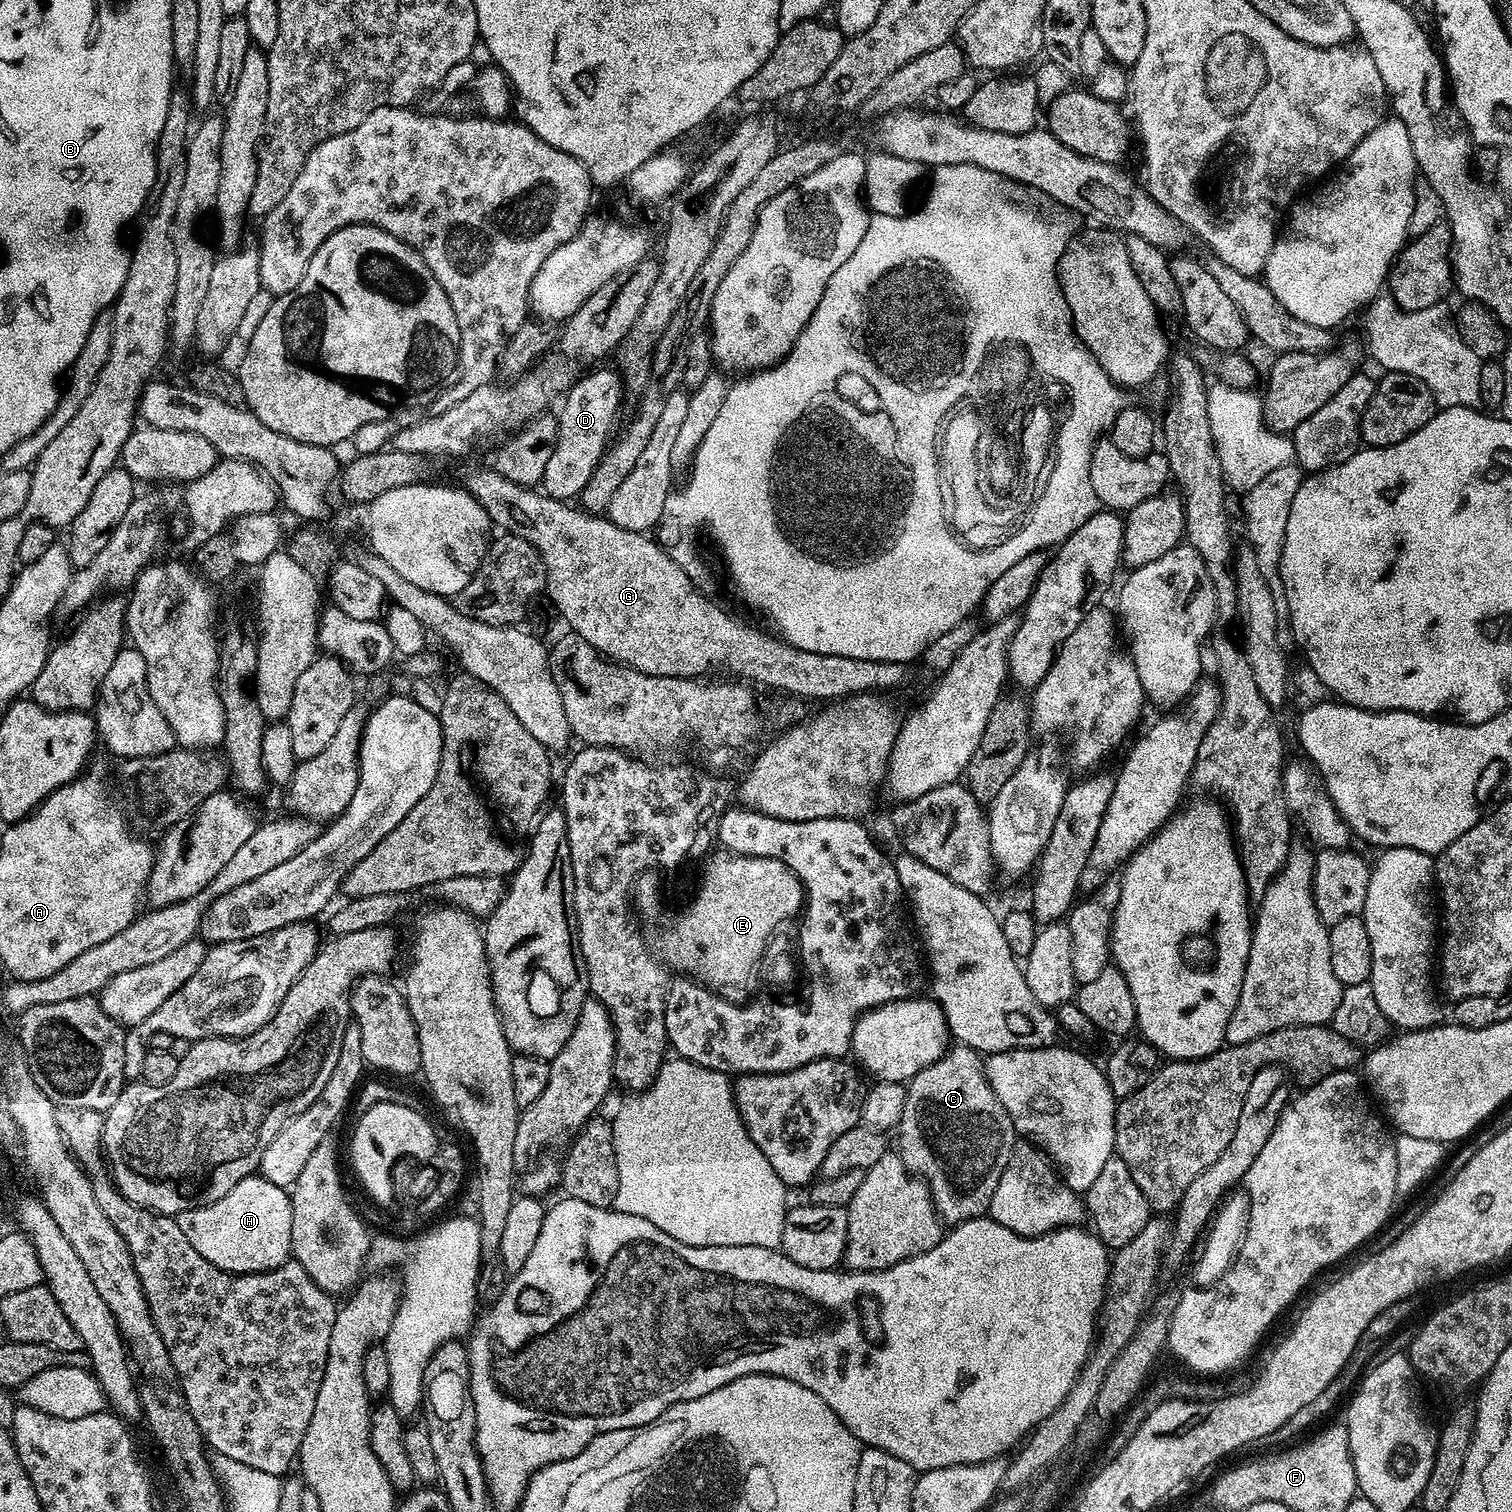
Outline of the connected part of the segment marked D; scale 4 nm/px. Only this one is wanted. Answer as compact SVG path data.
M600 368L589 376L581 375L567 389L568 401L558 411L558 442L554 446L554 454L550 454L550 462L546 462L543 495L565 502L575 501L579 497L609 445L624 392L626 385L621 373L616 370L611 372L608 368Z

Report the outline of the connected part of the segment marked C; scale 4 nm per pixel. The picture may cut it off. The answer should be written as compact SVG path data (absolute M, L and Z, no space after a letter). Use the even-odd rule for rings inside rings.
M952 1046L906 1084L898 1155L906 1170L927 1184L936 1213L948 1226L987 1213L994 1190L998 1190L998 1178L1002 1178L1012 1147L1018 1143L1010 1114L998 1102L984 1066L975 1049Z

